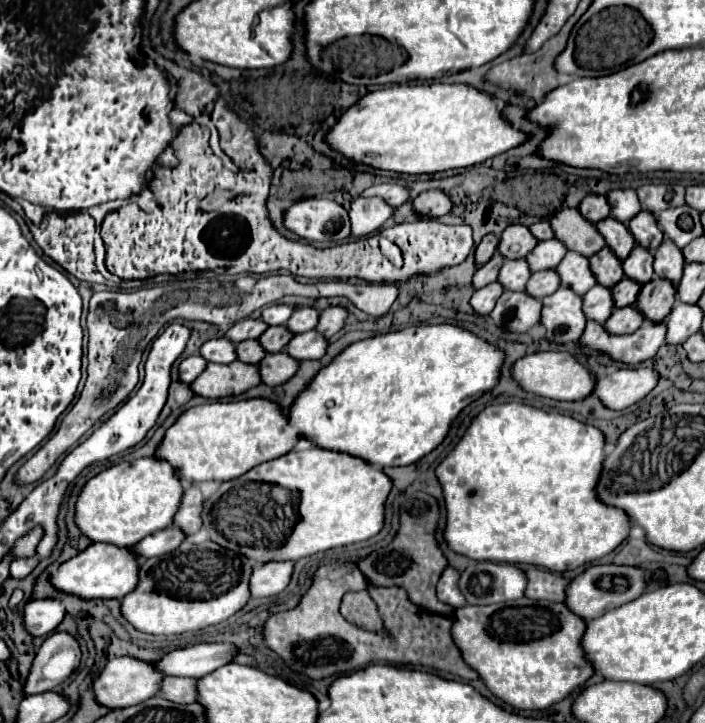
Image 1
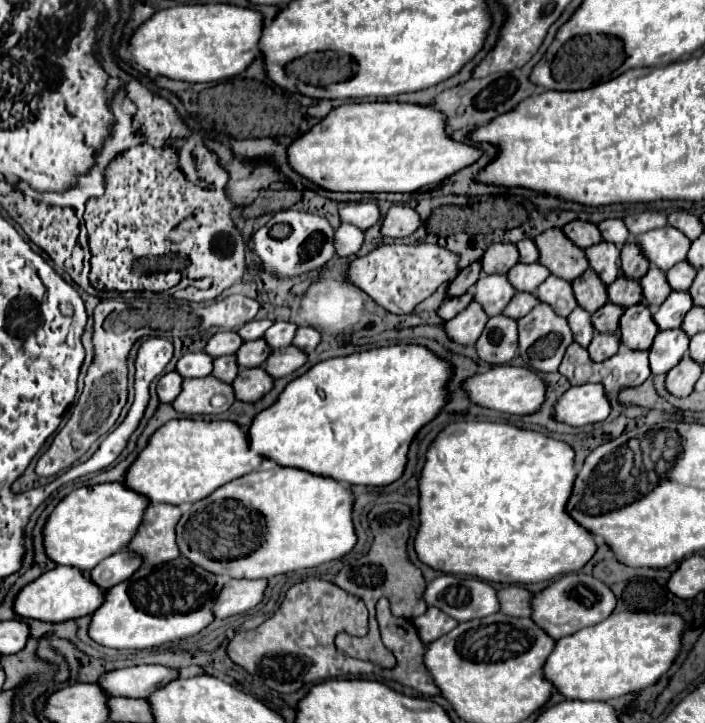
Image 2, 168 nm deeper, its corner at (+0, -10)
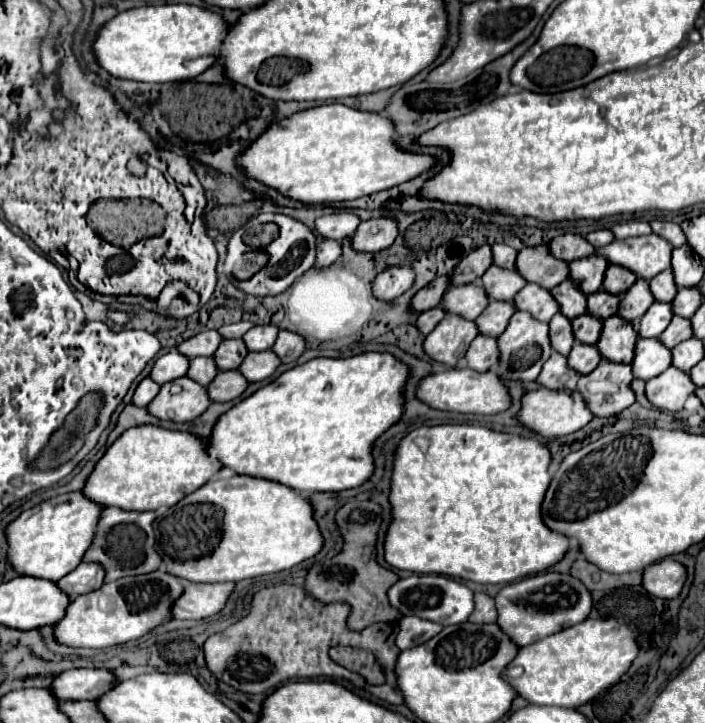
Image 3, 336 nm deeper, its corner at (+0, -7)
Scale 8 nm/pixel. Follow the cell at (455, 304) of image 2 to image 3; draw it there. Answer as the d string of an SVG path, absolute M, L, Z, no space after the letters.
M435 307L435 309L429 309L429 311L423 311L417 315L417 321L415 321L415 327L419 329L419 333L427 335L435 329L435 325L445 317L443 309L441 307Z

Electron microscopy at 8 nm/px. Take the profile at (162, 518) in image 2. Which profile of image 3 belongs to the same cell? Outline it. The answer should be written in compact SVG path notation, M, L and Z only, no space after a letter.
M107 507L99 515L99 525L95 529L95 541L91 541L91 549L83 555L85 563L97 563L105 571L105 581L117 581L119 577L153 573L161 565L161 557L155 551L155 531L153 531L153 511L123 511L117 507Z

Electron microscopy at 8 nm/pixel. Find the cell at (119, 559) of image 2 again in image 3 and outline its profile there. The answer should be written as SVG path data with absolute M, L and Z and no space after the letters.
M81 563L77 569L67 573L67 577L59 579L59 589L67 593L71 599L83 593L91 593L103 585L103 569L95 563Z

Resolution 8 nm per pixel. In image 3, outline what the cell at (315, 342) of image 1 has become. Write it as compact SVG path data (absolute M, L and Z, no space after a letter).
M259 351L259 353L247 353L247 357L241 361L237 371L247 381L263 381L279 367L279 357L273 351Z

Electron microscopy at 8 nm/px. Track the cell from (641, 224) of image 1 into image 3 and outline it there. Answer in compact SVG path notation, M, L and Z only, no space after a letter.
M609 265L605 279L603 279L603 289L607 289L607 293L623 295L635 281L637 281L637 277L631 271L627 271L619 265Z

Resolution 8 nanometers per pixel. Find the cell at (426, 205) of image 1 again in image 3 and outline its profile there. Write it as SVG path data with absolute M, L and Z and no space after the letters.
M369 219L359 225L351 237L351 247L361 253L377 253L387 249L397 237L397 223L393 219Z

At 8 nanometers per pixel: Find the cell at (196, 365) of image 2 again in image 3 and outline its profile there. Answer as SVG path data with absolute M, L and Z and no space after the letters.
M169 351L167 355L161 355L161 357L153 363L149 377L151 377L155 383L163 385L163 383L173 381L173 379L177 379L177 377L183 377L183 375L187 373L187 367L189 367L189 359L187 359L185 355L175 353L175 351Z

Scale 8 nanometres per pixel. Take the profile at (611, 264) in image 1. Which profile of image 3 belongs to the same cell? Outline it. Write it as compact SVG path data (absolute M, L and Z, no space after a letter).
M563 281L555 289L551 289L551 295L555 297L555 301L559 301L559 311L565 317L575 319L587 311L587 297L577 289L573 281Z

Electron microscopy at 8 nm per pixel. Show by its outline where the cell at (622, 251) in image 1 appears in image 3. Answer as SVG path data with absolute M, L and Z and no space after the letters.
M589 255L585 259L569 263L569 279L579 287L581 293L591 295L601 289L605 269L607 269L607 261L603 261L603 257Z

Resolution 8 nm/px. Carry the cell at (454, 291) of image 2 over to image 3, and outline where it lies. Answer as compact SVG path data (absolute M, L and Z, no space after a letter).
M439 277L439 279L433 279L427 287L423 287L421 291L415 293L415 297L411 299L411 305L409 305L409 311L411 313L423 313L427 309L433 309L439 305L441 297L443 297L443 291L449 287L449 277Z

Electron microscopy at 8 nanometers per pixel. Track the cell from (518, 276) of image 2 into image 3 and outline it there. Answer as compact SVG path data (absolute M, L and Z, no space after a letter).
M493 265L481 277L481 285L487 291L489 299L513 301L513 297L525 285L525 279L517 271L507 271L507 269L501 269L501 267Z

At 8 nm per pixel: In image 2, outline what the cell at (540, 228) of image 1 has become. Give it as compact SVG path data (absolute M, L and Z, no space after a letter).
M531 238L521 240L521 242L517 244L517 248L519 248L519 256L521 256L519 262L537 262L537 258L539 258L539 250L535 248L535 244L533 244Z

